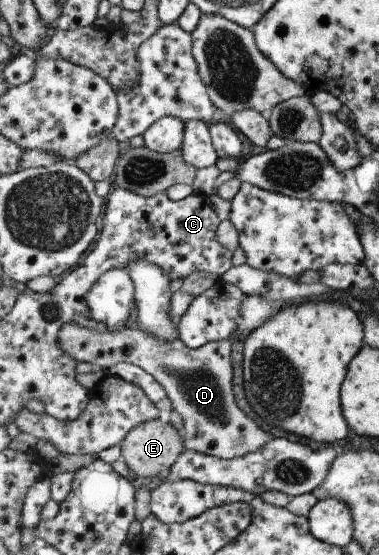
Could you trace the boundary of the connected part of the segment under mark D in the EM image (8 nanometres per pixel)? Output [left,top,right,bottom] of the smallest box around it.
[59,323,273,459]

